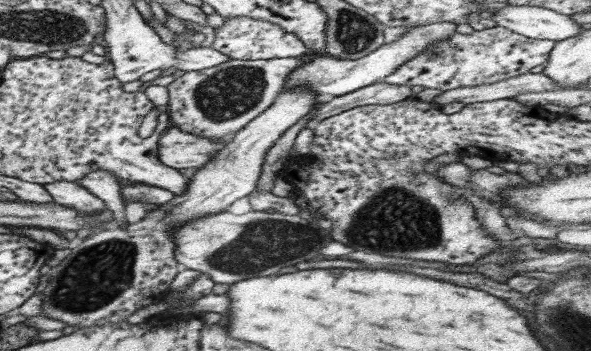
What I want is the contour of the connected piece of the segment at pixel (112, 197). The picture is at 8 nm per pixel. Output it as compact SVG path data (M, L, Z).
M96 170L96 172L84 175L76 182L105 202L106 211L113 216L113 224L118 228L126 226L124 219L125 205L119 191L121 184L114 174L108 174L104 170Z

